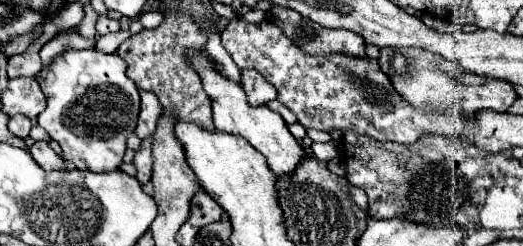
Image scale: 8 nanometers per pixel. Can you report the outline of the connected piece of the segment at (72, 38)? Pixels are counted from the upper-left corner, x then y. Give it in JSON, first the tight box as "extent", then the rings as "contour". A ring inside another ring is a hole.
{"extent":[41,28,97,66],"contour":[[[71,28],[71,30],[65,30],[61,34],[57,34],[53,40],[49,40],[43,48],[41,48],[41,60],[43,60],[43,66],[47,66],[47,62],[51,62],[53,56],[65,52],[65,50],[83,50],[83,48],[95,48],[95,42],[97,38],[83,38],[79,34],[77,28]]]}

